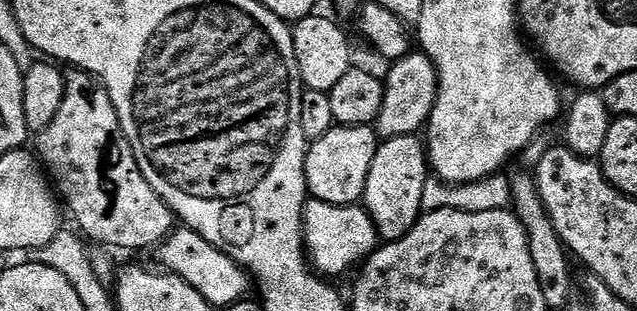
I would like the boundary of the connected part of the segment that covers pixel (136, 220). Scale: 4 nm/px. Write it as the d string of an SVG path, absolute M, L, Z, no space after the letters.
M69 69L65 71L65 92L63 93L63 105L59 105L59 113L55 113L55 121L51 121L51 125L47 125L47 129L43 129L37 136L37 147L35 146L36 154L39 156L40 162L43 164L44 170L47 172L48 178L51 180L52 186L55 188L56 194L60 196L63 200L64 206L67 208L69 206L69 211L73 214L73 219L78 223L79 226L82 227L84 234L88 236L90 239L93 238L95 242L102 243L105 247L122 247L125 251L141 251L144 247L150 247L150 249L156 248L160 245L163 240L167 238L167 236L174 230L175 227L175 216L173 214L173 210L166 205L165 202L159 197L159 193L155 193L155 189L151 189L151 185L147 181L147 177L143 177L143 173L139 169L139 165L137 164L137 158L135 157L135 153L133 152L133 146L129 144L129 138L125 136L123 133L123 129L121 128L121 122L119 121L119 117L115 113L115 105L111 101L111 97L107 93L107 89L101 84L101 80L95 78L93 75L90 75L87 71L82 71L80 69Z

